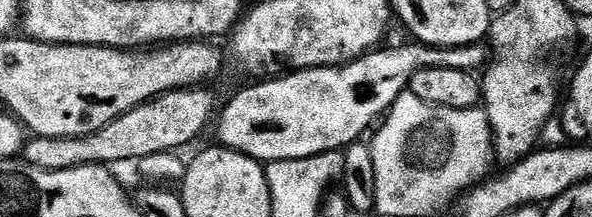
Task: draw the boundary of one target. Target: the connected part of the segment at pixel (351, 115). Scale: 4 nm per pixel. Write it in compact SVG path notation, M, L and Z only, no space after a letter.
M415 40L409 43L409 46L392 46L389 50L377 48L363 54L358 60L348 62L345 66L323 66L313 70L298 70L271 80L260 80L255 84L248 84L252 86L238 91L229 100L228 107L224 111L223 109L219 111L218 121L215 123L215 126L217 125L215 141L224 149L250 156L261 164L302 160L319 154L330 154L341 148L347 148L351 142L361 141L365 137L364 133L367 132L368 125L387 115L392 105L398 100L398 96L408 90L410 80L418 72L422 72L422 68L458 68L476 72L490 58L489 47L479 42L469 46L426 46L423 42Z

